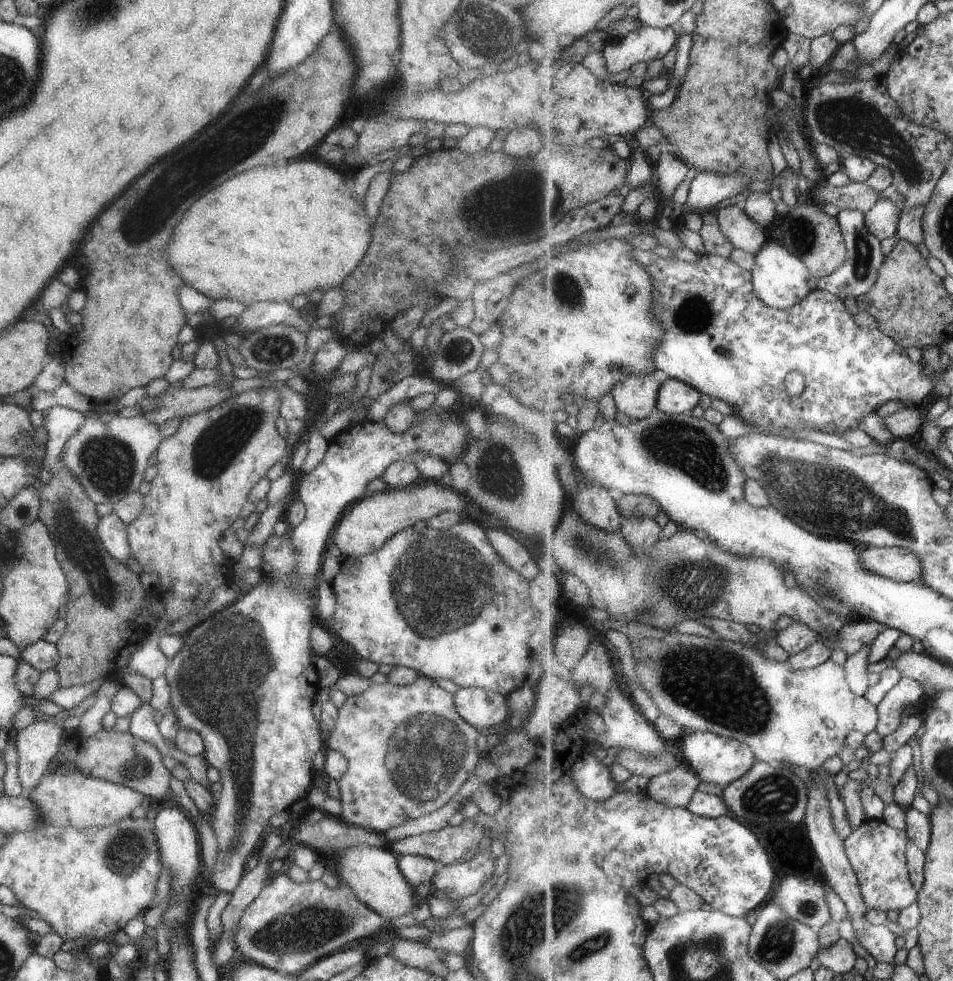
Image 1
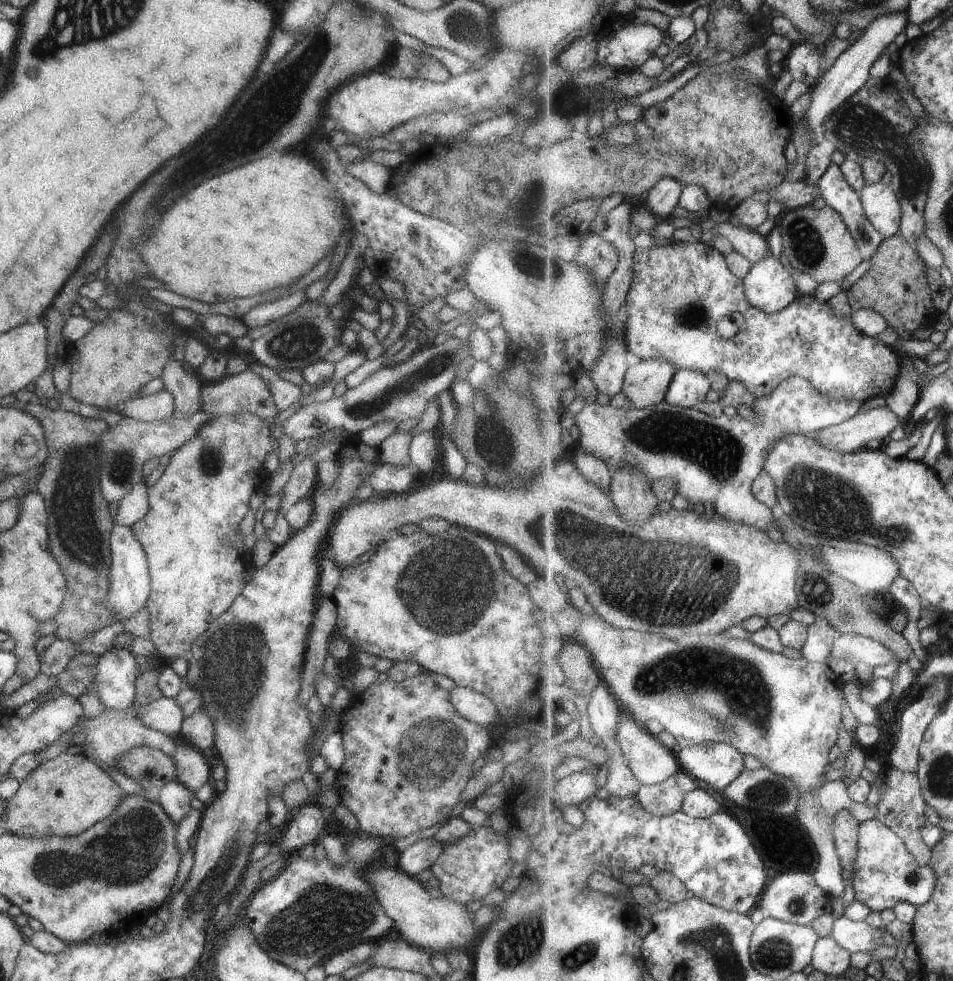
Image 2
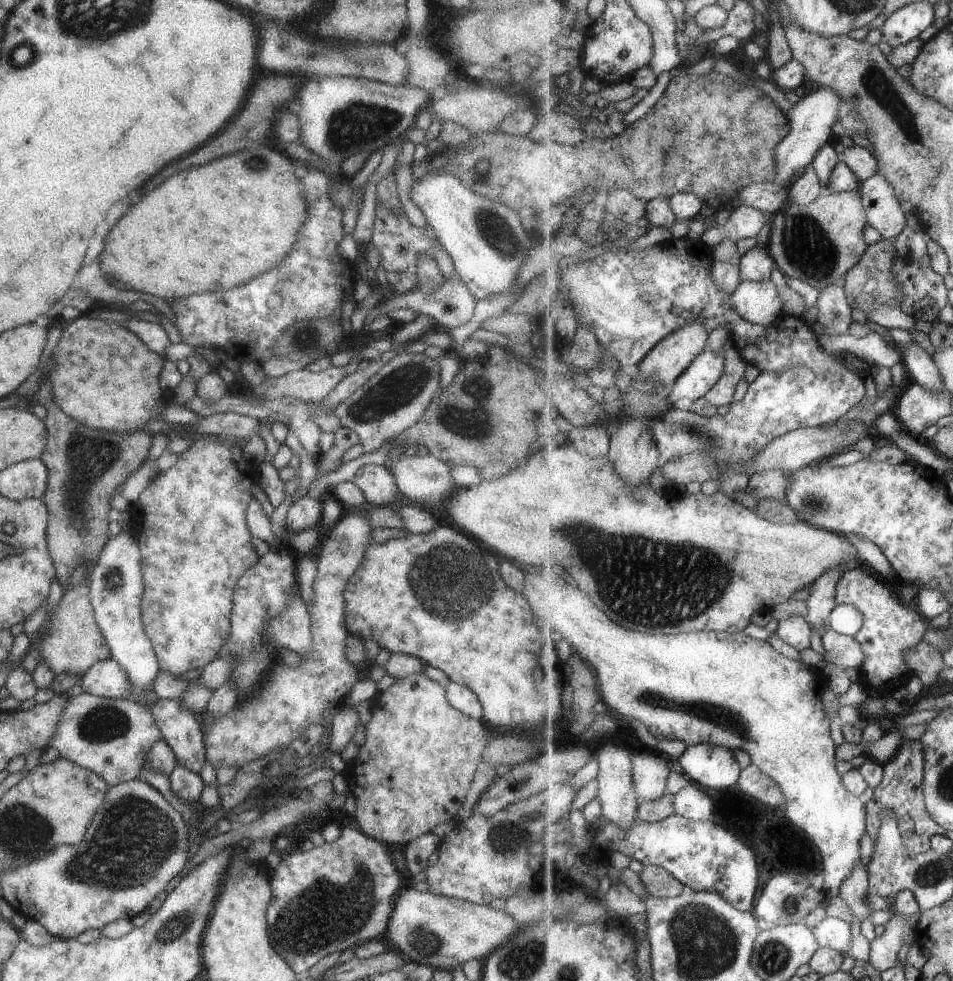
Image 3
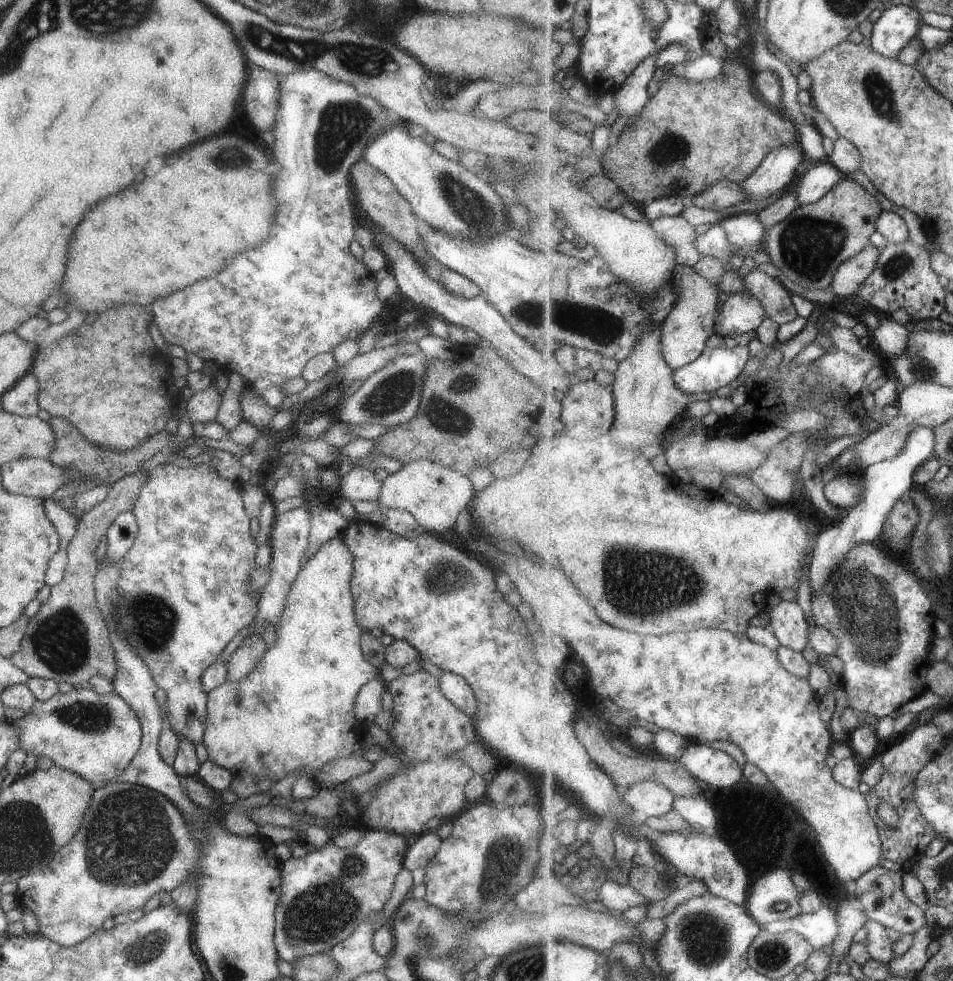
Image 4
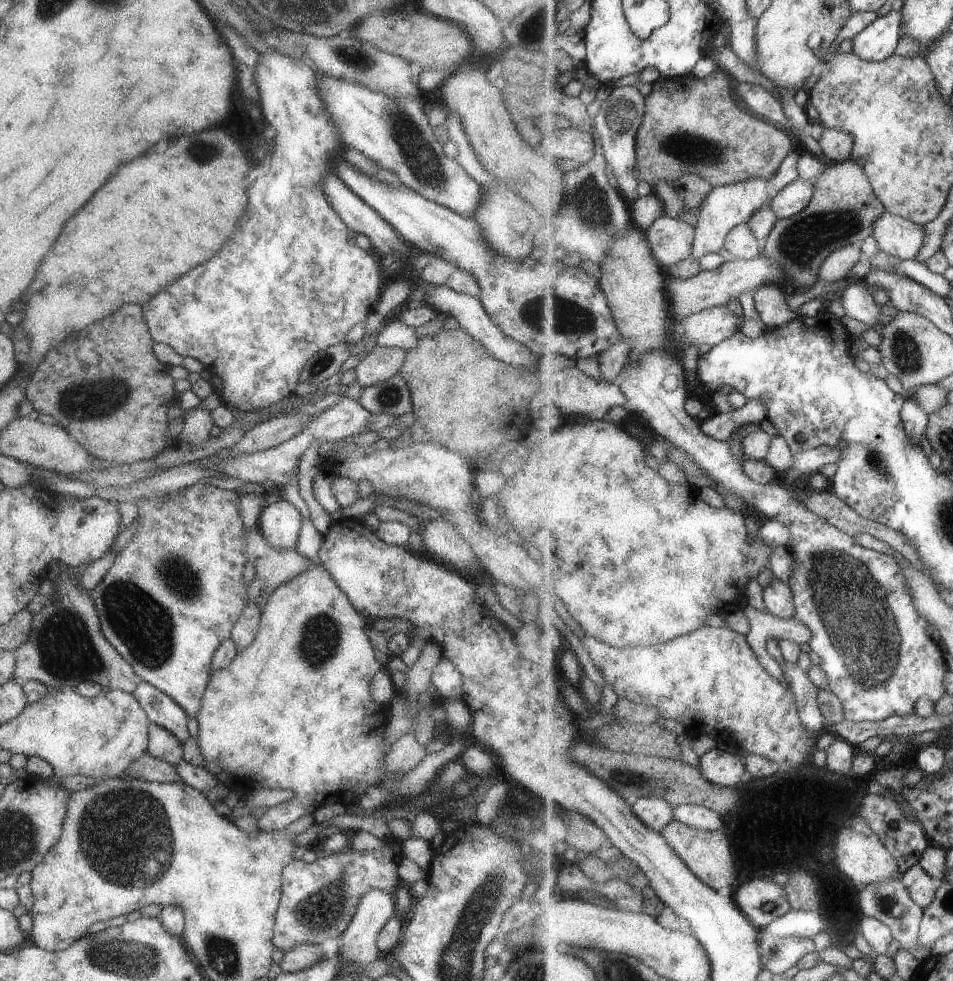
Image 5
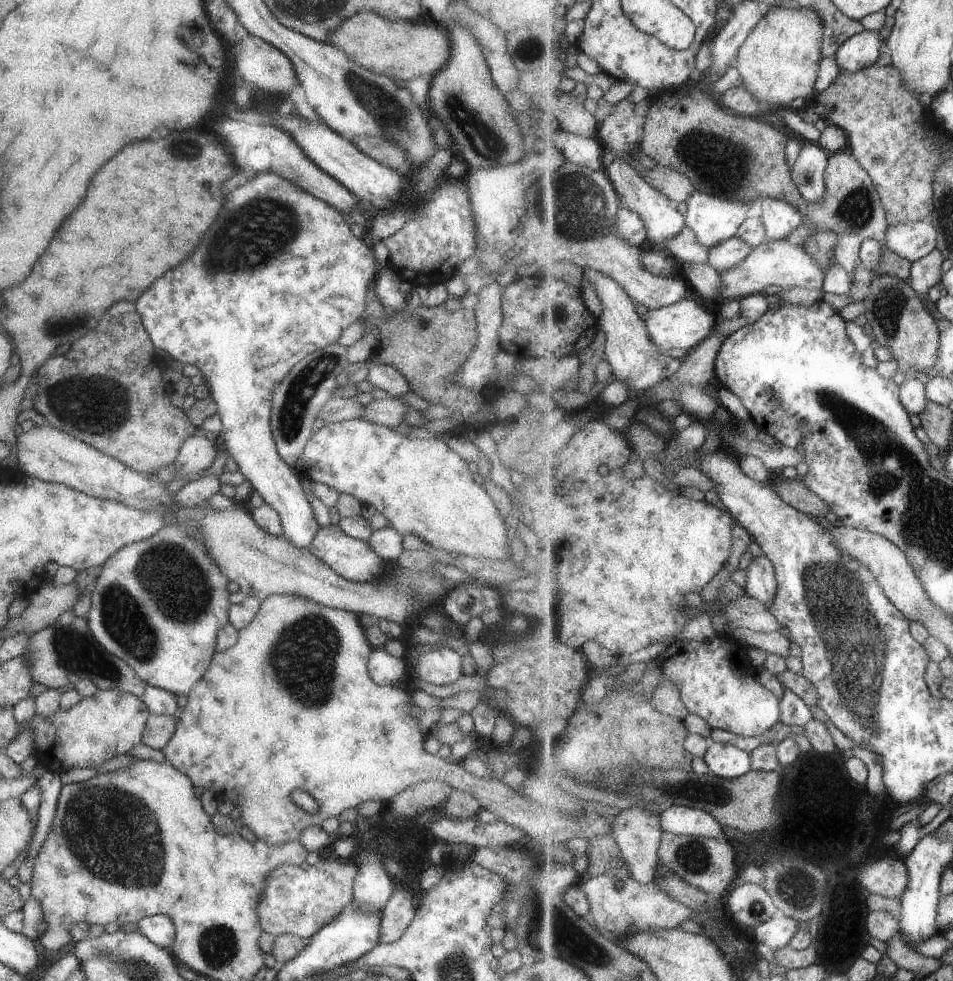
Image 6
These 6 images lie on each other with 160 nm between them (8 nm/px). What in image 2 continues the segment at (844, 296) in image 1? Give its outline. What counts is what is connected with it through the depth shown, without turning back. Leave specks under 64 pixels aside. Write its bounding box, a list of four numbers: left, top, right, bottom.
[818,163,886,260]

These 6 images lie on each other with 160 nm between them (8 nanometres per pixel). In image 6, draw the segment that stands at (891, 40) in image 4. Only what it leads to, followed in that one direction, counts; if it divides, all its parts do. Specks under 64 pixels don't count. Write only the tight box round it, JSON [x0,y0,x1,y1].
[836,29,886,71]

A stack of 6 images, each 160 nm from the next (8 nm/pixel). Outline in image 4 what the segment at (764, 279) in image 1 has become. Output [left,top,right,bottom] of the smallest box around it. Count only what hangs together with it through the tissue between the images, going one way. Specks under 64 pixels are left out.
[715,289,768,338]

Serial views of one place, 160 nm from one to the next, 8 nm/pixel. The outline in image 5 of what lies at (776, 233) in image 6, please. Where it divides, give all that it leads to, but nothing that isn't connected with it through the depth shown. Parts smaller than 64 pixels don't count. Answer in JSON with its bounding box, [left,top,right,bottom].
[767,180,815,220]

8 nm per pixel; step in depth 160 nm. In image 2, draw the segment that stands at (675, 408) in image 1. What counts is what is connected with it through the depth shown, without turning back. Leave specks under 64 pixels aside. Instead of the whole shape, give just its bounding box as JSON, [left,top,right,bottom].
[665,369,711,409]

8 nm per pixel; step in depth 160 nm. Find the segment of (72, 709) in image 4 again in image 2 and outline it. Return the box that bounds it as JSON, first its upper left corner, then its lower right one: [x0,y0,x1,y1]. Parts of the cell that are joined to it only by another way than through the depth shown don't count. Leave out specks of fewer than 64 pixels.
[69,706,176,769]

